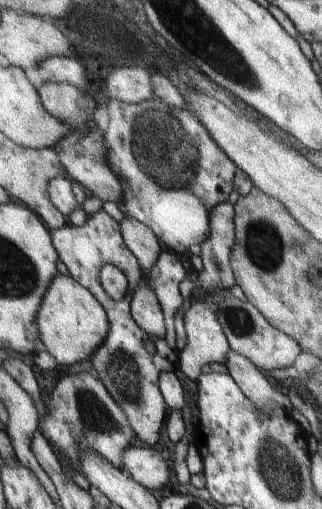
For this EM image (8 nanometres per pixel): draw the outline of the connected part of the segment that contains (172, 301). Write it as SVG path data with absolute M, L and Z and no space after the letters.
M165 248L149 272L149 284L156 292L163 312L168 315L170 327L174 327L174 317L184 303L180 293L180 283L184 279L186 279L186 267L182 265L182 261L174 251Z

